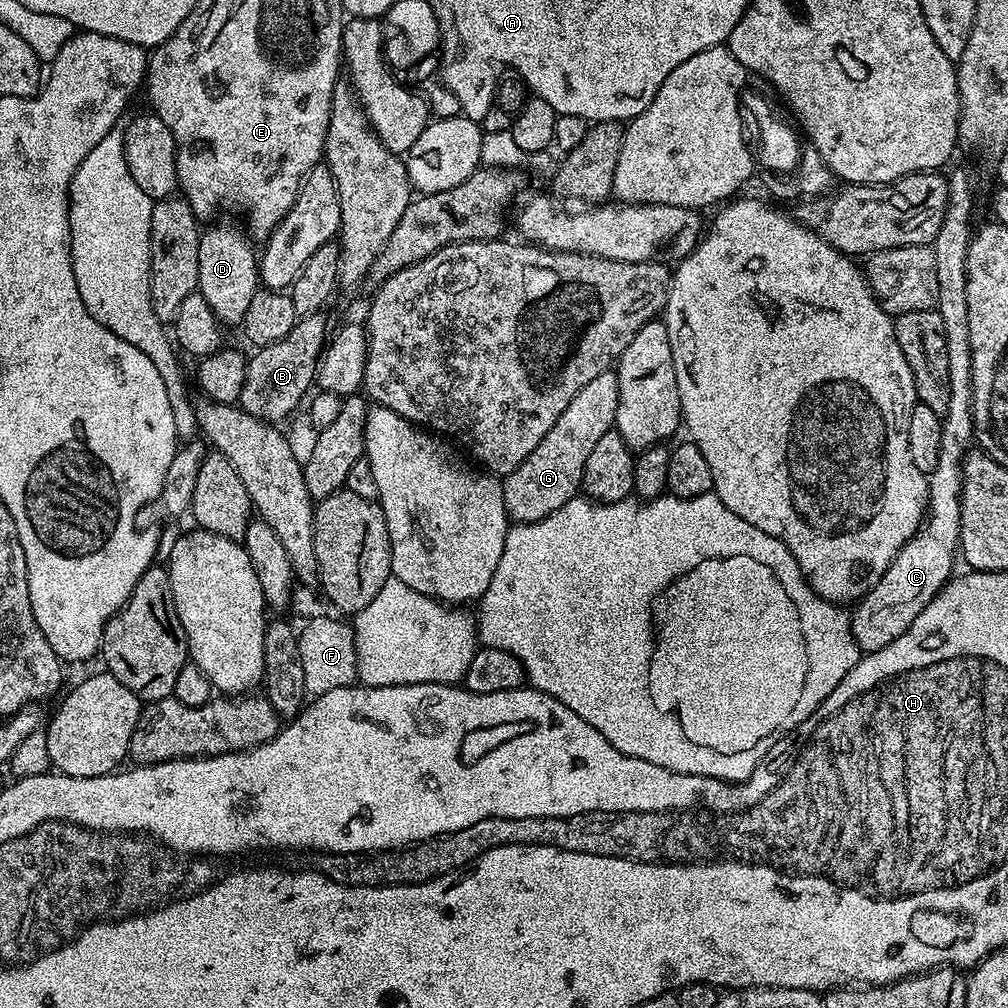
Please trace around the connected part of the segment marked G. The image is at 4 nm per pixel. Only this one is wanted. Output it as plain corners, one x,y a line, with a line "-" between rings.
615,371
598,374
594,382
586,382
578,394
574,394
570,406
562,410
558,422
534,446
534,450
513,472
503,477
504,501
509,521
518,524
538,522
558,506
566,506
581,491
586,470
586,458
602,439
602,434
613,431
618,414
618,378

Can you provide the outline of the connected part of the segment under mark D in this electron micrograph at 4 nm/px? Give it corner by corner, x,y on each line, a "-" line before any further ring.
209,223
200,233
196,287
202,294
202,298
210,302
210,310
214,310
221,325
240,326
244,323
246,310
260,284
258,252
257,249
252,249
253,241
243,227
240,229
232,224
216,223

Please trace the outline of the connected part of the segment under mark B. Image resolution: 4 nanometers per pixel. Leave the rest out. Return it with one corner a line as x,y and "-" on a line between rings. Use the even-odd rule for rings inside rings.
304,314
297,319
286,338
264,348
256,348
248,362
239,407
254,418
279,425
280,420
286,419
299,406
300,399
302,404
309,395
308,387
313,387
316,369
329,336
330,328
328,332
328,324
320,314

